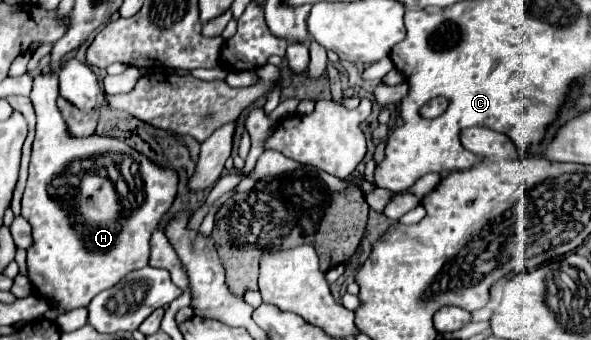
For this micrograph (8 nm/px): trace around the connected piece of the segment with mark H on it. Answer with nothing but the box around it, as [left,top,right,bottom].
[21,74,177,310]

